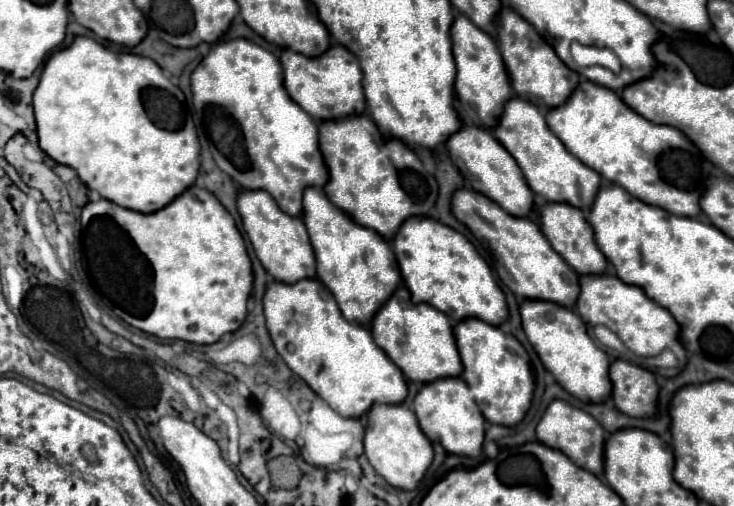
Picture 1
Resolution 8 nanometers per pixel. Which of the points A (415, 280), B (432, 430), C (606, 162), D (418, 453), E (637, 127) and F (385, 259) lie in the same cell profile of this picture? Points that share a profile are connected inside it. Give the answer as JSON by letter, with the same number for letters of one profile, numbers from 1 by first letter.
{"A":1,"B":2,"C":3,"D":4,"E":3,"F":5}

